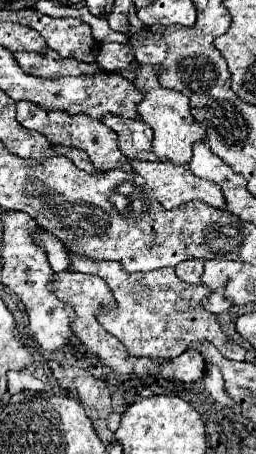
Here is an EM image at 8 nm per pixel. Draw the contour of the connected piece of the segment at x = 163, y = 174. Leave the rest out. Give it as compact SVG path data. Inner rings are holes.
M129 160L131 168L141 174L145 180L147 180L147 186L153 190L153 198L165 208L165 210L173 210L173 208L179 208L187 202L193 202L193 200L201 200L209 206L215 206L215 208L221 208L225 204L225 198L223 198L223 192L221 188L211 182L211 180L205 180L205 178L197 178L187 164L183 166L177 166L177 164L171 164L171 162L143 162L143 160Z

